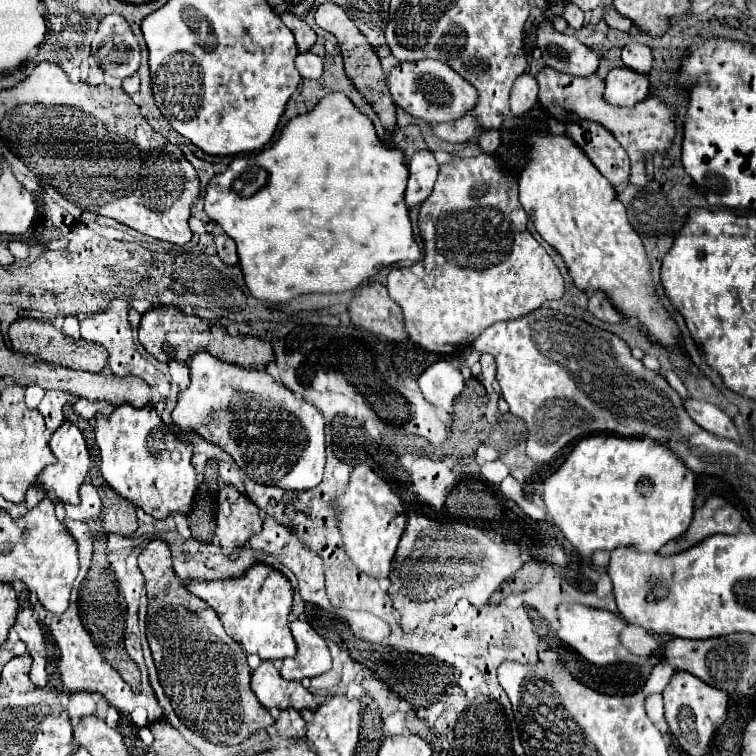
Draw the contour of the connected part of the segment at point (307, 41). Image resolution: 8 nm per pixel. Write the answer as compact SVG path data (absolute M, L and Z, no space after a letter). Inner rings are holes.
M283 13L281 15L283 23L293 31L295 35L295 41L297 41L297 47L299 47L299 53L305 53L311 49L311 45L315 43L315 31L305 23L305 19L297 17L297 15L291 15L291 13Z

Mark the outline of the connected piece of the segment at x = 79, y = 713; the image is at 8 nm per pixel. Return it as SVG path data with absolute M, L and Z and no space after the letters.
M73 693L69 697L69 707L67 707L71 717L85 717L85 715L93 715L95 713L95 701L89 693Z

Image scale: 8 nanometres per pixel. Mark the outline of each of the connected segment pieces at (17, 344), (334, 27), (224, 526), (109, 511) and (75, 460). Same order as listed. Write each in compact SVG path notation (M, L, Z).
M19 319L11 325L9 337L13 343L13 351L21 355L35 355L37 359L45 363L55 363L61 367L69 369L79 369L79 371L89 371L89 373L101 373L107 365L107 351L101 345L85 343L85 341L73 341L65 337L59 329L55 329L51 323L37 321L37 319Z
M335 3L319 5L319 9L315 11L315 23L321 29L325 29L325 31L335 35L335 39L337 39L337 43L341 47L345 75L353 81L353 87L365 97L365 101L371 103L371 107L375 109L375 113L381 119L383 129L387 133L393 133L395 131L395 103L391 99L391 93L389 93L389 87L387 87L387 77L385 77L385 73L381 69L381 63L379 63L379 57L377 57L375 49L369 45L365 35L355 27L355 23L347 17L347 13Z
M221 485L217 493L217 529L221 549L229 559L237 555L241 547L247 547L251 535L261 533L263 519L255 503L251 503L243 493L231 485Z
M93 475L93 485L99 489L101 493L101 501L103 501L103 511L101 511L101 517L103 517L103 523L109 521L113 525L113 533L117 535L133 535L135 529L137 529L137 515L135 515L135 507L133 503L121 499L121 495L113 493L105 481L101 479L101 475Z
M63 423L51 437L49 447L57 459L55 465L49 465L45 471L41 471L41 475L37 477L37 483L43 485L45 493L59 503L71 503L71 505L79 505L79 487L85 481L85 477L89 475L91 469L91 459L87 453L87 445L85 439L81 435L81 431L73 425L73 423Z

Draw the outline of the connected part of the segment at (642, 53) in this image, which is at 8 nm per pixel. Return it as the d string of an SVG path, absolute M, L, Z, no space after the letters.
M627 43L621 51L621 61L631 71L647 75L651 71L651 49L641 43Z

